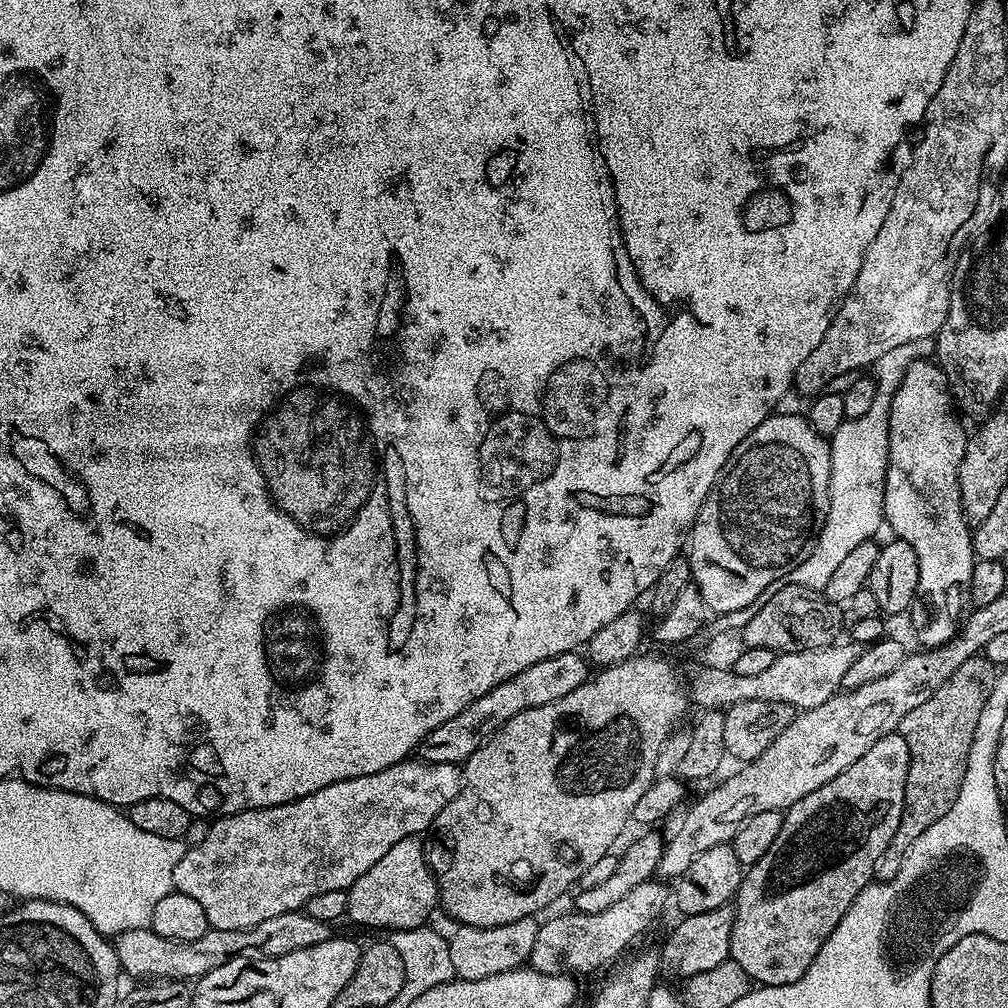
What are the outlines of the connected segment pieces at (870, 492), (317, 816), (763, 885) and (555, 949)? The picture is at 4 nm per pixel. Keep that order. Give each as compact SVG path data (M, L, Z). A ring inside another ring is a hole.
M880 380L877 398L860 418L845 419L830 438L830 486L828 513L810 558L794 569L786 580L798 588L823 590L834 570L862 542L873 539L884 519L884 471L888 465L888 411L892 405L893 381Z
M409 758L369 776L334 782L289 804L221 816L209 823L208 833L193 848L185 847L182 862L174 866L173 889L196 899L206 914L208 927L218 930L246 930L277 914L301 911L314 894L346 890L358 882L394 842L427 833L438 813L460 793L461 783L462 772L455 764L427 764Z
M899 731L878 738L878 742L874 742L874 746L870 746L866 750L866 754L862 754L862 758L858 758L858 762L854 762L854 766L842 770L842 774L838 774L838 778L826 782L826 786L818 786L818 790L806 794L806 798L790 805L784 812L782 830L778 830L778 838L774 838L770 850L766 850L766 854L762 854L762 858L758 858L758 862L747 865L740 889L734 897L734 922L732 923L728 955L734 962L738 962L738 966L742 966L742 970L746 970L746 974L757 985L786 986L790 982L798 982L798 978L802 978L806 974L806 970L810 970L810 962L814 962L818 950L822 950L826 938L834 930L834 926L838 926L842 914L846 914L846 910L850 910L854 898L858 898L858 894L862 894L866 885L873 883L878 858L882 858L886 846L890 846L890 842L894 838L894 830L898 830L898 822L902 818L906 774L909 766L910 750L906 750L906 738L902 738Z
M653 878L642 882L642 886L634 886L630 894L624 895L620 901L614 902L614 906L609 906L607 910L602 910L602 914L586 914L569 910L561 916L552 916L548 921L543 921L538 930L538 938L534 938L534 950L530 957L530 967L538 970L547 976L572 976L576 972L592 972L595 968L600 968L603 964L608 964L611 960L619 961L625 955L624 951L659 918L664 912L664 903L669 903L670 888L659 879Z

